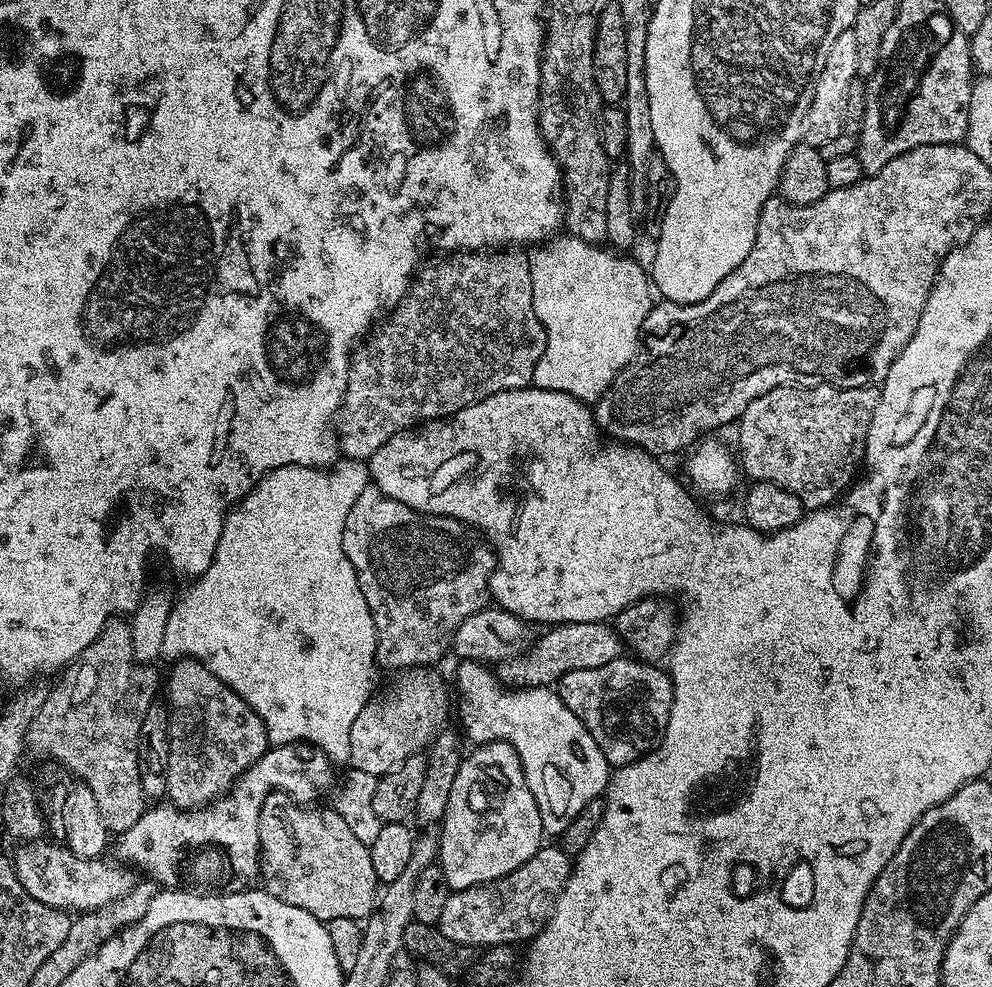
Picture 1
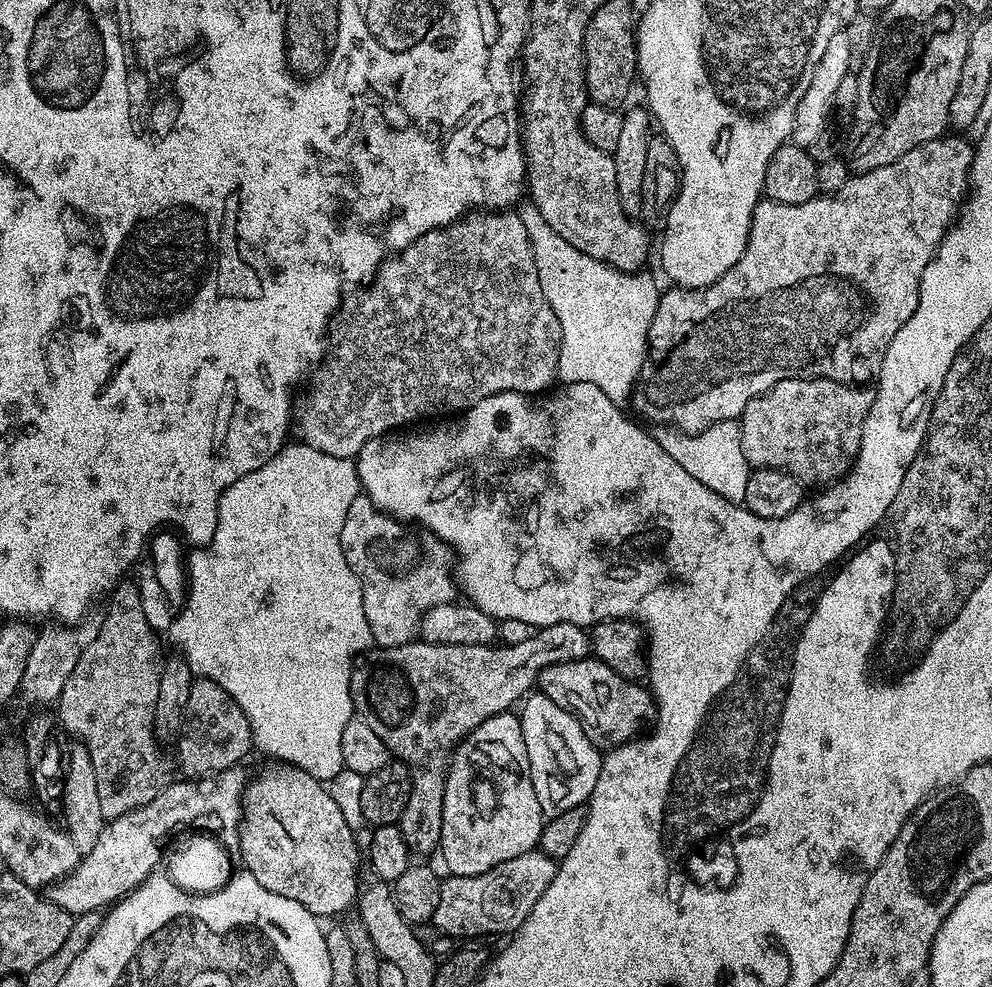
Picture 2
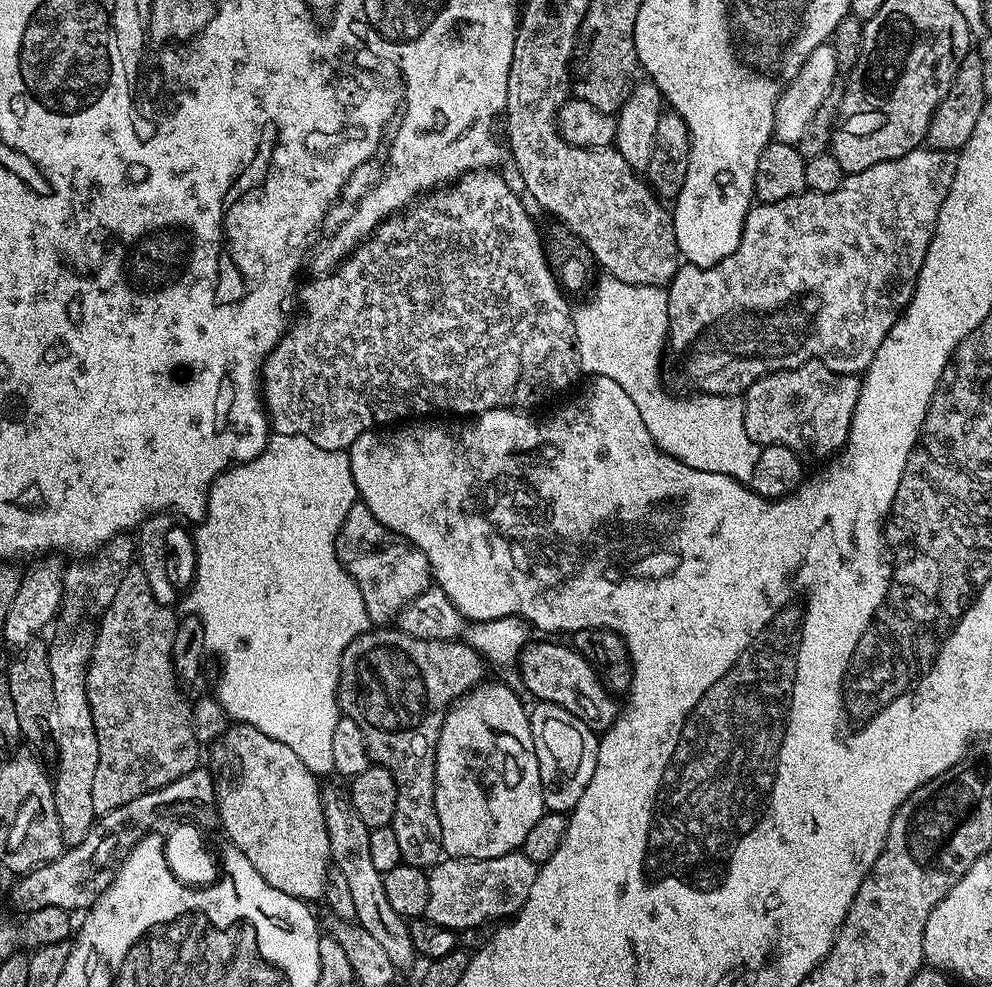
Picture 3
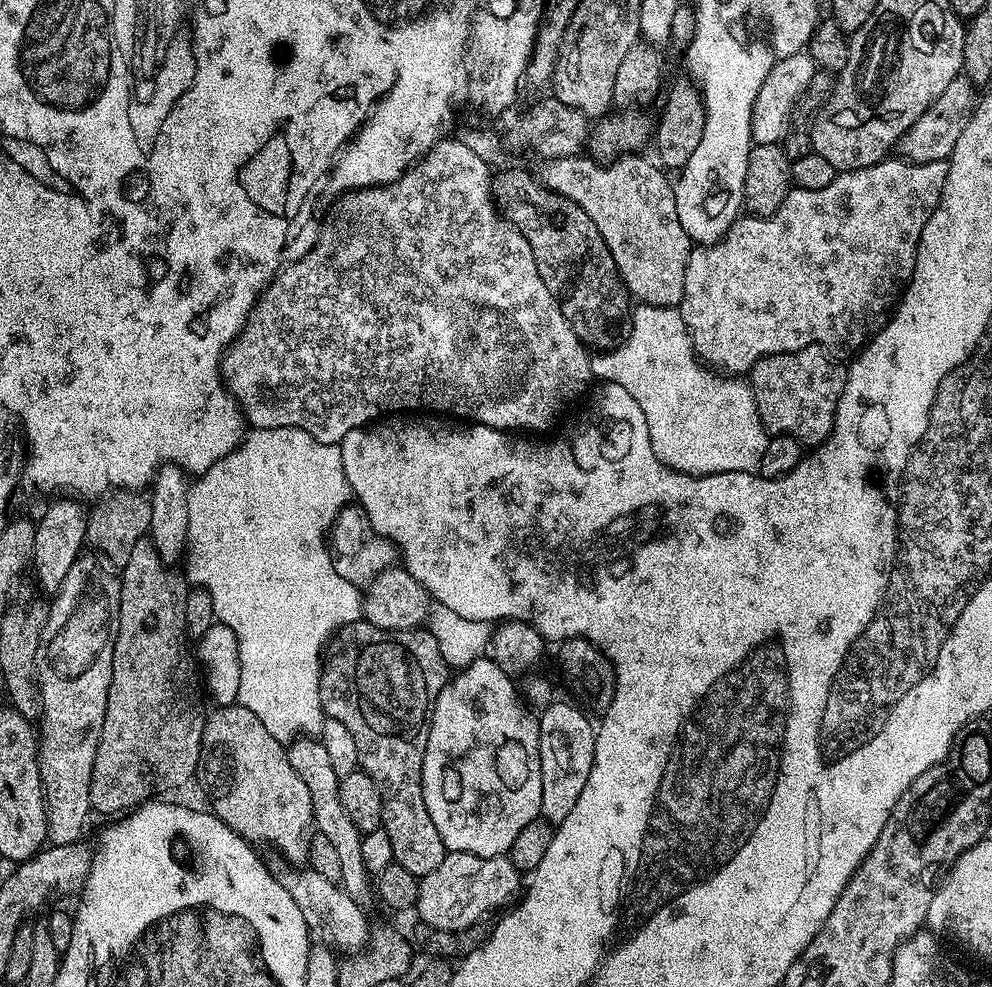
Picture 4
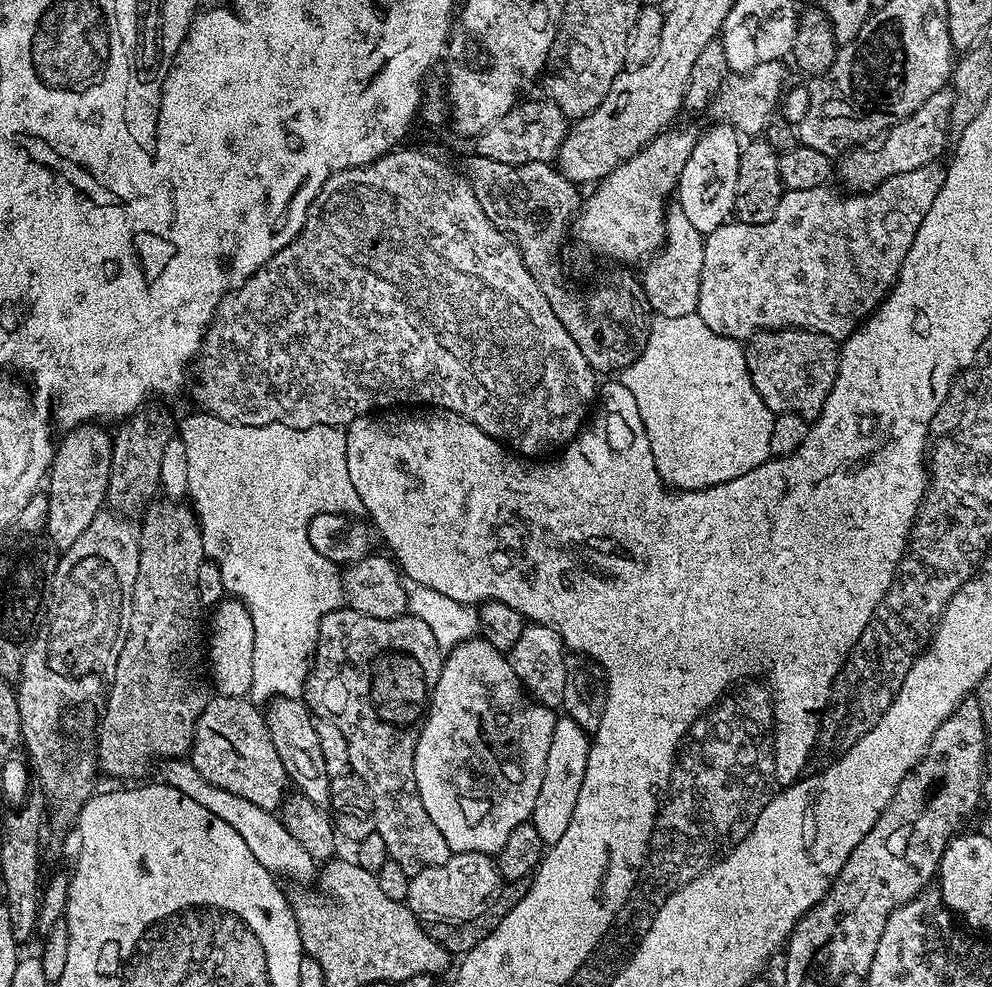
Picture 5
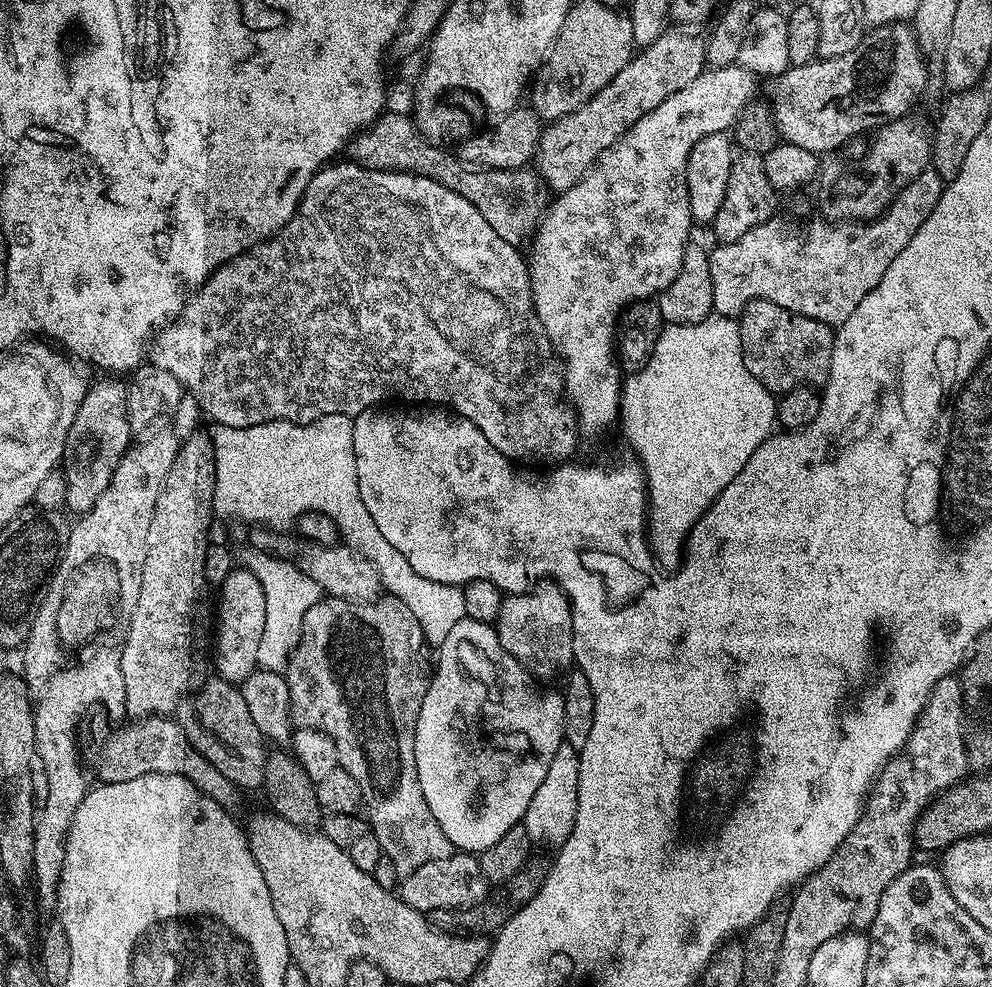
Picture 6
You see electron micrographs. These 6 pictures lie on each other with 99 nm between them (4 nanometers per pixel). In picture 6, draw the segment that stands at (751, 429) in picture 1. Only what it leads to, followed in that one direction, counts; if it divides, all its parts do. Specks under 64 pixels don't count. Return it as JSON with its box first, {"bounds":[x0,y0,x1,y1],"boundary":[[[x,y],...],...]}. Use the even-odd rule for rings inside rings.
{"bounds":[738,299,835,396],"boundary":[[[752,299],[738,317],[739,341],[746,370],[774,396],[803,386],[822,386],[833,364],[835,329],[778,306],[772,300]]]}

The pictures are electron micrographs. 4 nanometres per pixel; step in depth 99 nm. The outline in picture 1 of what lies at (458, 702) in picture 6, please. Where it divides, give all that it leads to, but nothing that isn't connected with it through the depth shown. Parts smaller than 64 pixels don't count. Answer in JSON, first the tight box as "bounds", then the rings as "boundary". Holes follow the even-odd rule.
{"bounds":[438,740,546,891],"boundary":[[[495,740],[471,749],[473,752],[460,761],[458,774],[454,774],[454,787],[450,789],[450,802],[439,829],[440,854],[438,863],[446,874],[451,891],[466,890],[470,886],[485,884],[502,878],[522,862],[530,862],[534,854],[545,843],[546,833],[542,826],[542,814],[538,814],[538,802],[530,794],[530,786],[522,771],[522,762],[512,745],[504,740]]]}

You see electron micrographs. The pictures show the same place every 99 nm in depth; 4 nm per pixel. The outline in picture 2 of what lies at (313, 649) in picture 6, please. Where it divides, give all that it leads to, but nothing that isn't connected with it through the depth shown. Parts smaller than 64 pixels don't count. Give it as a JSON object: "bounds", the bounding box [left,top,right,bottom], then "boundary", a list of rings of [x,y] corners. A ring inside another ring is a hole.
{"bounds":[350,622,590,854],"boundary":[[[558,622],[554,626],[533,631],[531,634],[533,636],[528,636],[525,640],[516,640],[513,644],[502,645],[501,648],[496,648],[495,643],[466,646],[465,644],[427,644],[426,641],[417,639],[413,643],[394,646],[393,648],[373,647],[356,657],[352,665],[352,677],[350,678],[350,694],[352,695],[352,706],[355,715],[364,720],[366,726],[370,726],[370,730],[374,730],[374,734],[378,734],[378,738],[382,738],[382,742],[388,747],[389,753],[395,759],[402,761],[407,766],[408,771],[412,773],[412,785],[406,802],[406,810],[402,810],[402,818],[398,826],[402,830],[402,838],[406,838],[406,846],[414,854],[420,854],[420,852],[435,853],[440,847],[440,839],[442,838],[442,798],[446,798],[448,766],[452,762],[452,753],[456,751],[456,747],[460,745],[461,740],[469,736],[486,718],[497,716],[499,712],[515,709],[537,687],[542,670],[546,670],[546,666],[554,666],[558,662],[582,660],[589,655],[590,636],[581,625]]]}

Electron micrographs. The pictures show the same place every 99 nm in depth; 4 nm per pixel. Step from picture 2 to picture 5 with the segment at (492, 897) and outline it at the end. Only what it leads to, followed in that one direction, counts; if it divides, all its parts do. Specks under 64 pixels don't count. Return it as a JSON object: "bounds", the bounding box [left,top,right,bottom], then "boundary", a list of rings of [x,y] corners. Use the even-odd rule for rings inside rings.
{"bounds":[406,852,502,922],"boundary":[[[453,852],[446,862],[438,866],[423,868],[420,873],[416,873],[410,878],[410,890],[406,901],[408,909],[415,916],[419,916],[421,921],[430,920],[450,920],[461,922],[460,920],[472,920],[488,903],[492,900],[492,895],[502,888],[500,872],[496,869],[495,859],[486,852]]]}

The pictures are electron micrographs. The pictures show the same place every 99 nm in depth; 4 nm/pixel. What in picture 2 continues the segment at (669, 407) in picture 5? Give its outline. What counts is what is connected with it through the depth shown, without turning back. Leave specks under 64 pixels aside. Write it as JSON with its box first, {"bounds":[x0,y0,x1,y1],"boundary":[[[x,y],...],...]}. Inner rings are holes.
{"bounds":[518,202,750,505],"boundary":[[[524,202],[518,208],[520,217],[522,218],[522,226],[526,226],[526,234],[530,234],[530,246],[534,250],[534,266],[538,266],[538,282],[542,286],[542,294],[546,298],[546,302],[550,302],[550,310],[554,310],[554,314],[560,323],[560,353],[558,354],[558,366],[556,367],[556,375],[564,384],[573,384],[574,382],[598,382],[600,389],[606,393],[611,400],[620,402],[631,397],[637,380],[640,379],[640,368],[644,365],[644,353],[648,347],[648,331],[650,330],[650,322],[654,322],[654,314],[660,305],[662,295],[661,289],[656,289],[656,284],[647,276],[647,271],[639,272],[619,272],[616,268],[611,268],[608,264],[604,264],[601,260],[590,258],[586,254],[582,254],[582,250],[578,250],[578,246],[570,246],[570,242],[566,242],[566,238],[562,238],[562,234],[558,234],[550,227],[550,222],[546,222],[546,218],[542,218],[542,214],[538,210],[538,206],[531,202]],[[723,420],[711,424],[701,432],[681,432],[675,428],[660,426],[655,429],[654,435],[662,450],[690,474],[690,478],[698,478],[702,486],[710,486],[722,498],[730,502],[743,505],[746,498],[746,482],[750,475],[750,465],[742,452],[742,438],[740,425],[736,420]]]}

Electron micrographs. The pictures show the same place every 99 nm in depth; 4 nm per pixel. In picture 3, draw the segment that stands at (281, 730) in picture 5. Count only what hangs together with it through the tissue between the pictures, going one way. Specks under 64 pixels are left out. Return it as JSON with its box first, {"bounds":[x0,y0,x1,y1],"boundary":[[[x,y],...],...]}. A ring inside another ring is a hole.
{"bounds":[320,787,418,970],"boundary":[[[325,787],[320,793],[322,814],[326,818],[326,834],[330,838],[331,863],[342,875],[350,889],[354,901],[355,923],[364,928],[383,947],[390,962],[396,970],[408,968],[415,960],[418,953],[414,942],[410,938],[408,929],[409,921],[399,916],[386,899],[386,886],[384,885],[384,872],[374,866],[372,854],[372,829],[358,818],[358,810],[350,806],[350,801],[343,791],[336,788]]]}

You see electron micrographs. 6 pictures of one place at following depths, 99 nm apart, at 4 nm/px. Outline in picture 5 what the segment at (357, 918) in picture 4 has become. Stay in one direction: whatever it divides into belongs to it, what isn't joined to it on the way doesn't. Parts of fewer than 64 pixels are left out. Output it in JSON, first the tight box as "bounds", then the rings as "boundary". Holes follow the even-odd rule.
{"bounds":[161,758,317,882],"boundary":[[[181,758],[165,761],[161,768],[163,774],[161,777],[166,784],[174,786],[182,794],[194,799],[194,802],[198,802],[200,806],[204,806],[212,814],[217,815],[222,821],[229,823],[245,840],[246,846],[249,847],[254,858],[262,866],[265,866],[268,872],[276,876],[280,874],[300,882],[306,882],[310,879],[313,881],[317,877],[317,861],[310,858],[310,854],[307,854],[306,850],[291,837],[290,832],[286,830],[284,824],[281,823],[279,817],[273,811],[263,810],[262,807],[247,801],[246,798],[230,794],[229,791],[222,790],[221,787],[206,782],[190,760]]]}

